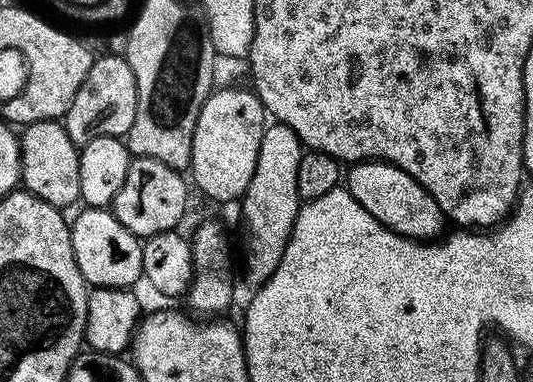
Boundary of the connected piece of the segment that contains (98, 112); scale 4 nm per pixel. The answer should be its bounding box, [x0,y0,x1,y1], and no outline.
[64,56,136,147]

